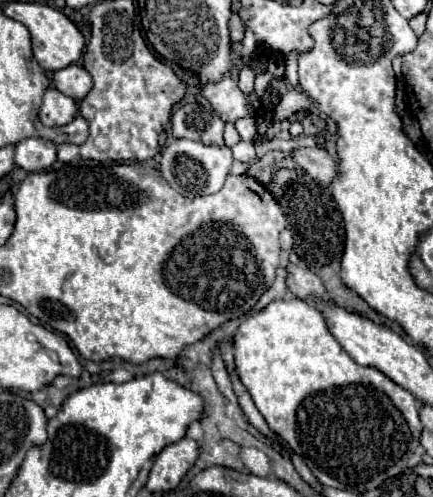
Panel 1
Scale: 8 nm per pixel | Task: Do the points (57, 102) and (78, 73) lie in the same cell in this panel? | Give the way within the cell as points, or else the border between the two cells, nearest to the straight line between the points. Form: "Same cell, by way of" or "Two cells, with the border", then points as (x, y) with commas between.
Two cells, with the border (51, 86), (78, 103)

